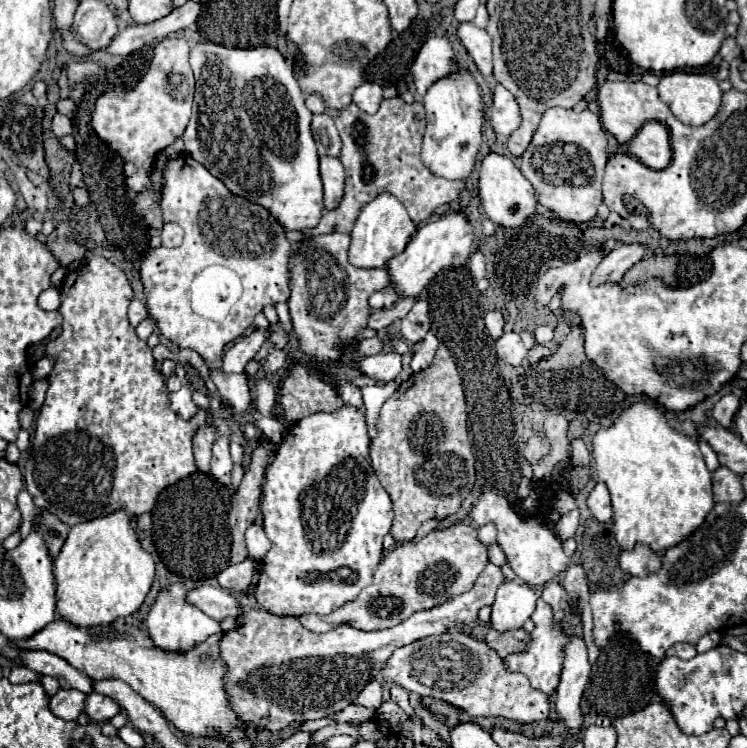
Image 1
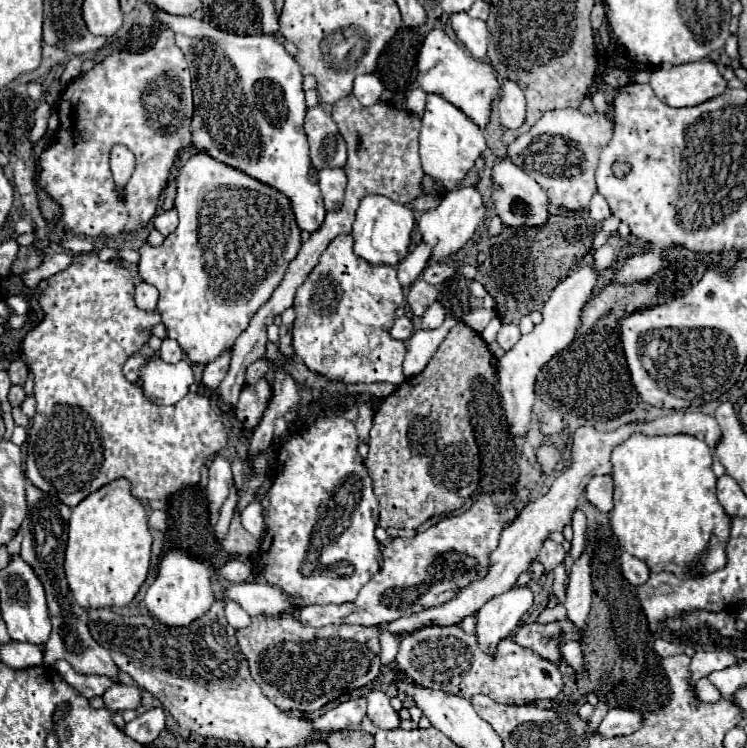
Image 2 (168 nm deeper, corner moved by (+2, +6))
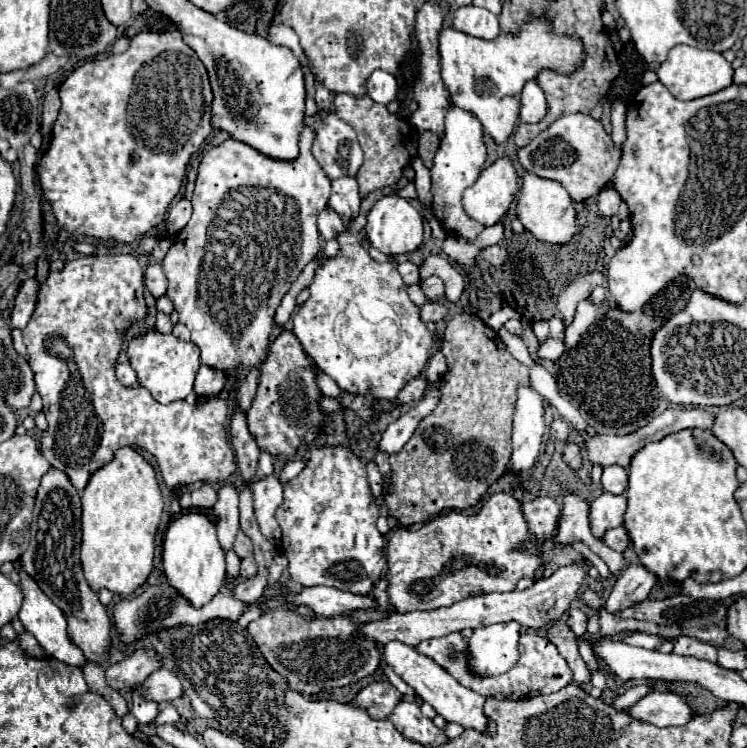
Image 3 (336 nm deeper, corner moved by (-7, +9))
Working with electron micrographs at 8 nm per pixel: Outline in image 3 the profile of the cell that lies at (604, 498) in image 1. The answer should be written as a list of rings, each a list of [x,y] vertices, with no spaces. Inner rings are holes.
[[[611,465],[603,469],[603,477],[601,477],[601,485],[607,493],[613,495],[621,495],[627,489],[627,471],[619,465]]]

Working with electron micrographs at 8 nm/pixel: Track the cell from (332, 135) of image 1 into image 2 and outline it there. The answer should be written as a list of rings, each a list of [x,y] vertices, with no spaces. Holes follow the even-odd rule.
[[[320,106],[310,108],[306,112],[304,132],[310,144],[310,162],[316,170],[346,166],[346,142],[326,110]]]

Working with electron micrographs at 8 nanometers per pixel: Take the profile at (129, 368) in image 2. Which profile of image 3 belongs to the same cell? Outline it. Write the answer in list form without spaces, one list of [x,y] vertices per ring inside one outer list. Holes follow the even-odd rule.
[[[125,361],[125,363],[119,363],[117,365],[117,379],[123,383],[123,385],[127,385],[127,387],[135,387],[139,381],[137,381],[137,373],[131,369],[131,365]]]

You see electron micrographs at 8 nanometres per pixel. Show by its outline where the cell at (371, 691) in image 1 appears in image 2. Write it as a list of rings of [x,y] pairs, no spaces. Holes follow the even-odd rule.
[[[372,690],[368,694],[368,718],[382,730],[396,730],[400,726],[398,712],[390,706],[388,696],[380,690]]]

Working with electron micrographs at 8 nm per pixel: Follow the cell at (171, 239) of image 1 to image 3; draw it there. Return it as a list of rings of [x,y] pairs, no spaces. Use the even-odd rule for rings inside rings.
[[[179,199],[171,209],[169,209],[169,215],[167,215],[167,233],[169,235],[177,235],[191,219],[191,201],[187,199]]]

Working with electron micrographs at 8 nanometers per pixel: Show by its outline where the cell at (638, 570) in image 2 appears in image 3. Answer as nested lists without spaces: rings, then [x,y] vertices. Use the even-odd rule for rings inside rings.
[[[631,563],[629,567],[625,567],[605,603],[607,611],[621,611],[627,609],[633,603],[645,601],[649,591],[655,587],[657,577],[645,569],[639,563]]]

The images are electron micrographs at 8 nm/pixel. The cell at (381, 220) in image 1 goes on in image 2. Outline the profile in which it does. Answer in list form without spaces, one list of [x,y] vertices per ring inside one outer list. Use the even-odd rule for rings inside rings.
[[[370,194],[360,202],[356,212],[356,222],[352,228],[354,252],[370,264],[396,266],[408,254],[412,230],[414,230],[414,212],[410,208],[396,204],[386,196]]]

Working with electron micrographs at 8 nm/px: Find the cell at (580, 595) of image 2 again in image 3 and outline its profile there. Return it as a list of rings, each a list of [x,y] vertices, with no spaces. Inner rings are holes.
[[[601,493],[593,503],[591,503],[591,513],[589,513],[589,527],[593,537],[603,541],[605,533],[609,529],[617,529],[623,525],[623,513],[627,509],[627,497],[625,495],[611,495],[611,493]]]

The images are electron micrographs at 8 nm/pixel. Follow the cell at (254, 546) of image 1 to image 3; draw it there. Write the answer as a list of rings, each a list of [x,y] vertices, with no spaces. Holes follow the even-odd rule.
[[[269,475],[267,479],[261,479],[259,483],[255,483],[253,499],[255,499],[255,517],[261,533],[271,543],[279,543],[281,531],[275,519],[275,511],[283,503],[283,485],[275,475]]]

